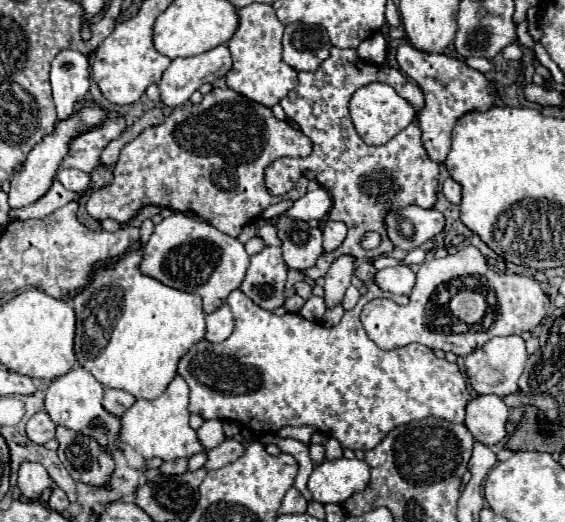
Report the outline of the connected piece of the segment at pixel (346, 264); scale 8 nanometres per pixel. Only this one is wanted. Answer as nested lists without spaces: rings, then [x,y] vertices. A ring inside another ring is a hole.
[[[340,255],[332,267],[328,269],[326,273],[326,285],[324,285],[324,301],[328,307],[334,307],[342,301],[348,285],[350,285],[350,279],[352,279],[352,273],[354,273],[354,257],[352,255]]]

